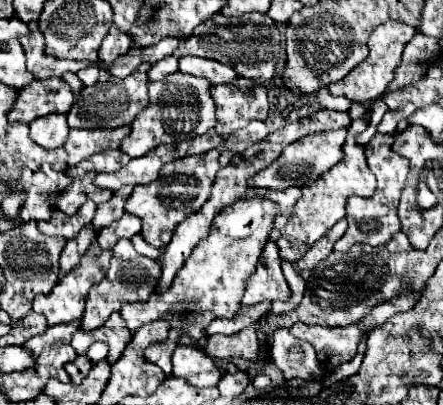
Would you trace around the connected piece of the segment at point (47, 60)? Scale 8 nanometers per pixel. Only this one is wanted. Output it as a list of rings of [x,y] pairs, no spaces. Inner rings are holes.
[[[34,23],[28,27],[34,27],[34,35],[30,39],[20,39],[26,59],[28,59],[28,71],[34,75],[34,79],[50,79],[50,77],[62,77],[64,73],[78,73],[80,69],[86,69],[90,65],[102,67],[100,61],[88,63],[88,61],[64,61],[64,59],[54,59],[44,53],[44,39],[42,33]]]

